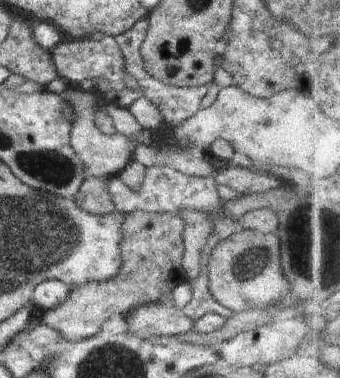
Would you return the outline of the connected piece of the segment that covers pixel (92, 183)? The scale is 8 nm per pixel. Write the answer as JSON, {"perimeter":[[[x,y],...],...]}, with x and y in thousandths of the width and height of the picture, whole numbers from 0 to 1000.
{"perimeter":[[[300,468],[253,471],[218,519],[226,542],[279,569],[306,571],[341,563],[341,545],[318,505],[315,476],[315,471],[303,474]]]}

